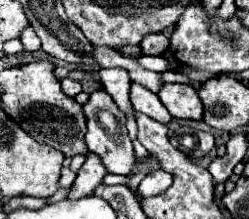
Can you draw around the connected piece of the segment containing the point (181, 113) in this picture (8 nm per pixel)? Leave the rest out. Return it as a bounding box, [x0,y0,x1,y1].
[157,84,203,120]

